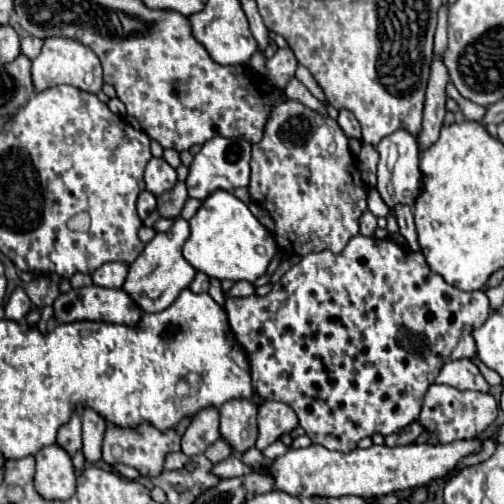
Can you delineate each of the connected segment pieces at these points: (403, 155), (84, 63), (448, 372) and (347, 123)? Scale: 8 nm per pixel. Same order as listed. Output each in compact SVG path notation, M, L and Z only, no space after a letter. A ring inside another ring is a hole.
M400 129L388 137L384 137L380 143L378 143L378 153L380 153L380 161L378 161L378 183L376 183L376 189L380 193L380 197L384 199L384 203L390 207L390 211L394 211L394 205L414 205L414 201L418 199L418 193L422 193L422 185L424 185L424 177L422 177L422 171L420 171L420 165L418 165L418 143L416 143L416 137L412 137L408 131ZM390 153L396 153L396 161L392 163L392 175L388 177L388 157ZM388 179L392 181L392 189L394 189L394 195L388 193L386 185L388 185Z
M50 37L44 41L40 55L32 61L32 81L34 81L36 91L44 91L48 87L68 83L88 93L98 93L104 83L102 67L100 67L96 53L90 47L82 45L80 41L74 41L68 37Z
M458 359L450 361L442 367L440 375L434 381L436 385L450 385L456 389L470 389L470 391L482 391L486 393L490 387L484 381L482 373L470 359Z
M340 109L340 111L338 111L338 125L342 127L342 131L344 131L348 137L360 137L360 135L362 135L356 117L354 117L348 109Z

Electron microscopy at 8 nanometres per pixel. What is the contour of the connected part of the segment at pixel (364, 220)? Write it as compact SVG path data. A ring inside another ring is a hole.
M364 211L362 217L360 217L360 233L362 233L364 237L374 237L376 227L378 227L376 217L374 217L370 211Z

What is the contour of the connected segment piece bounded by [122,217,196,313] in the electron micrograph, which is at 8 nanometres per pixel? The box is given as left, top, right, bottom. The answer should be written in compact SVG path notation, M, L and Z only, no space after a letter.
M176 217L174 225L166 233L158 233L150 243L146 243L140 257L130 263L128 277L122 289L138 303L144 313L158 313L174 303L174 299L192 283L196 269L182 257L182 245L190 237L190 225L186 219Z

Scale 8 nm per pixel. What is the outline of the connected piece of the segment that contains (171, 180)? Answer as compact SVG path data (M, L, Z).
M152 157L150 163L146 165L144 181L146 181L146 189L158 197L164 191L174 189L174 185L178 183L178 175L176 175L176 169L172 169L164 159Z

